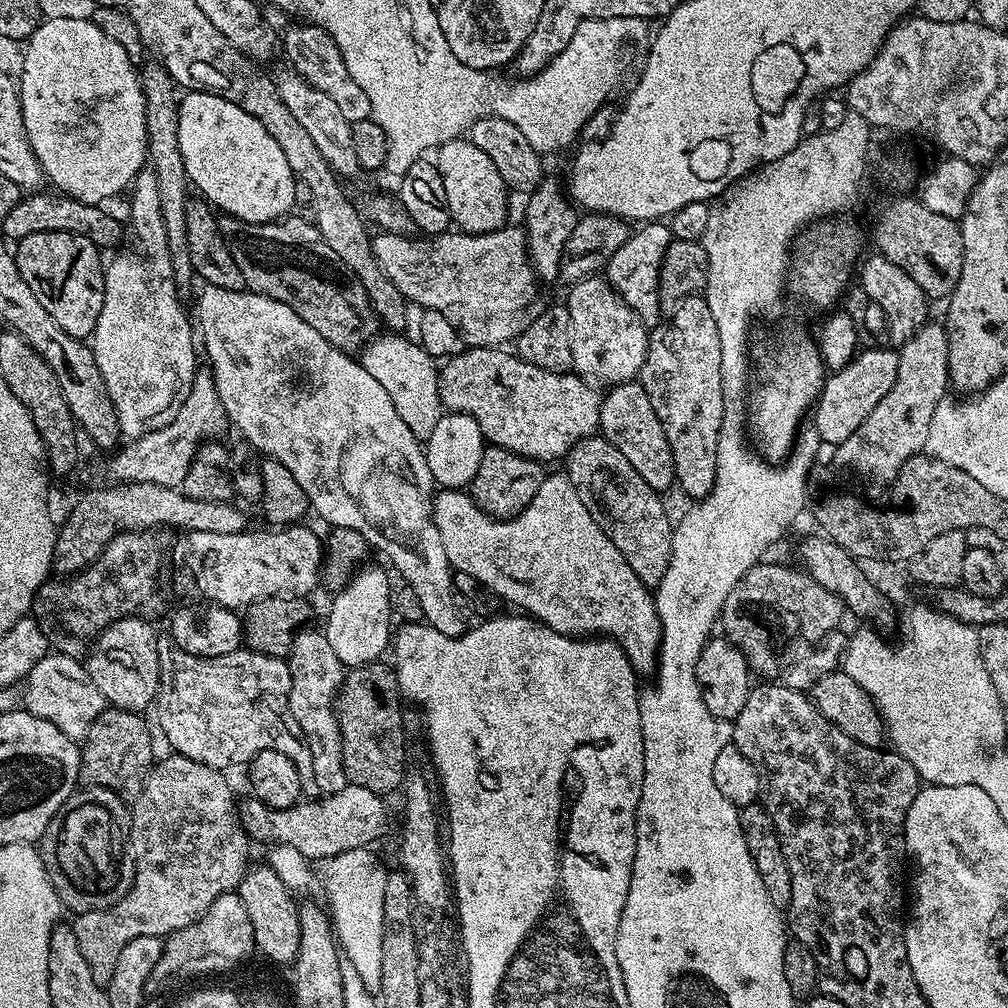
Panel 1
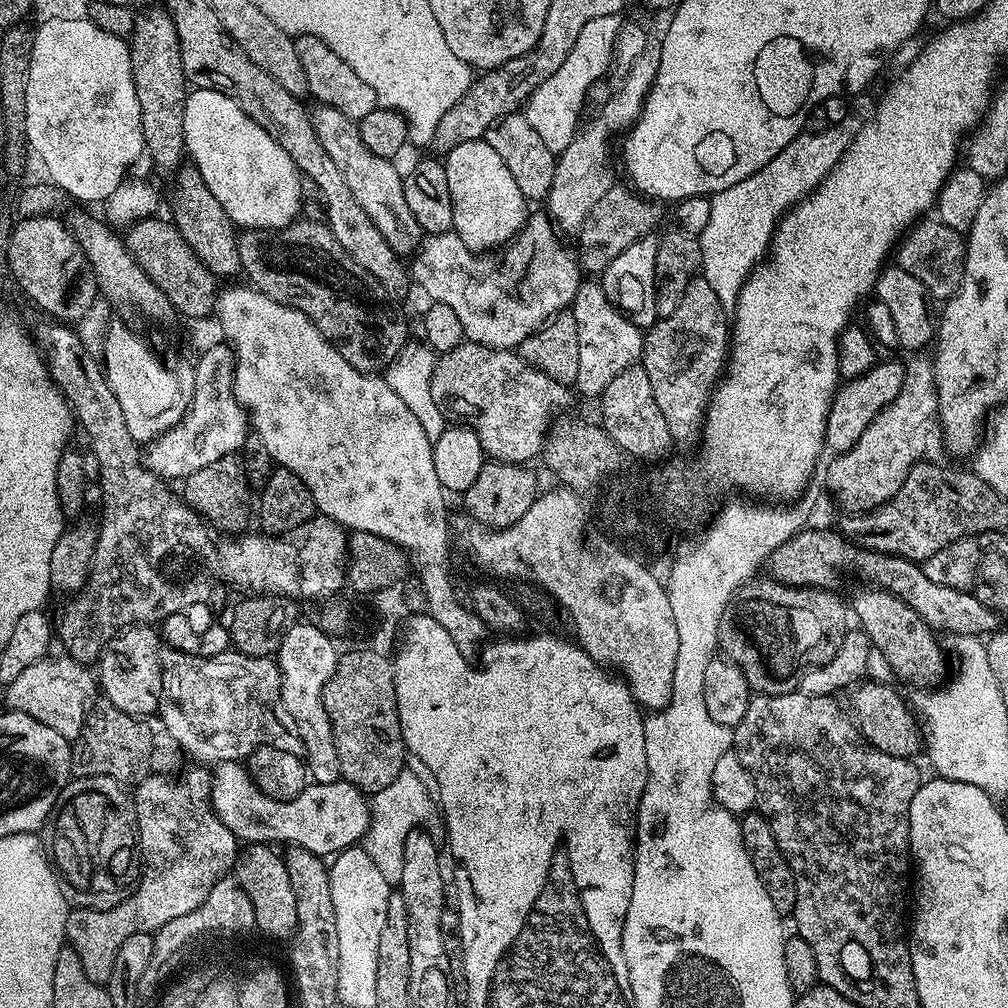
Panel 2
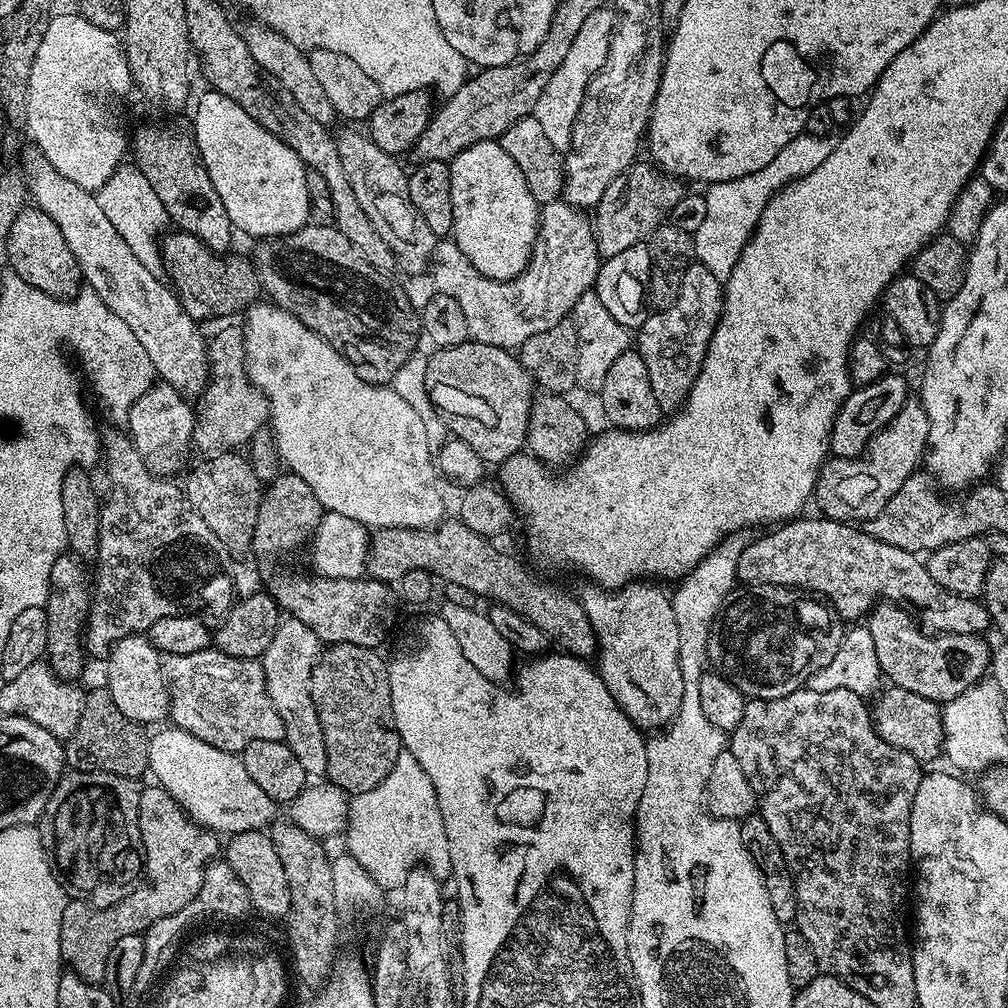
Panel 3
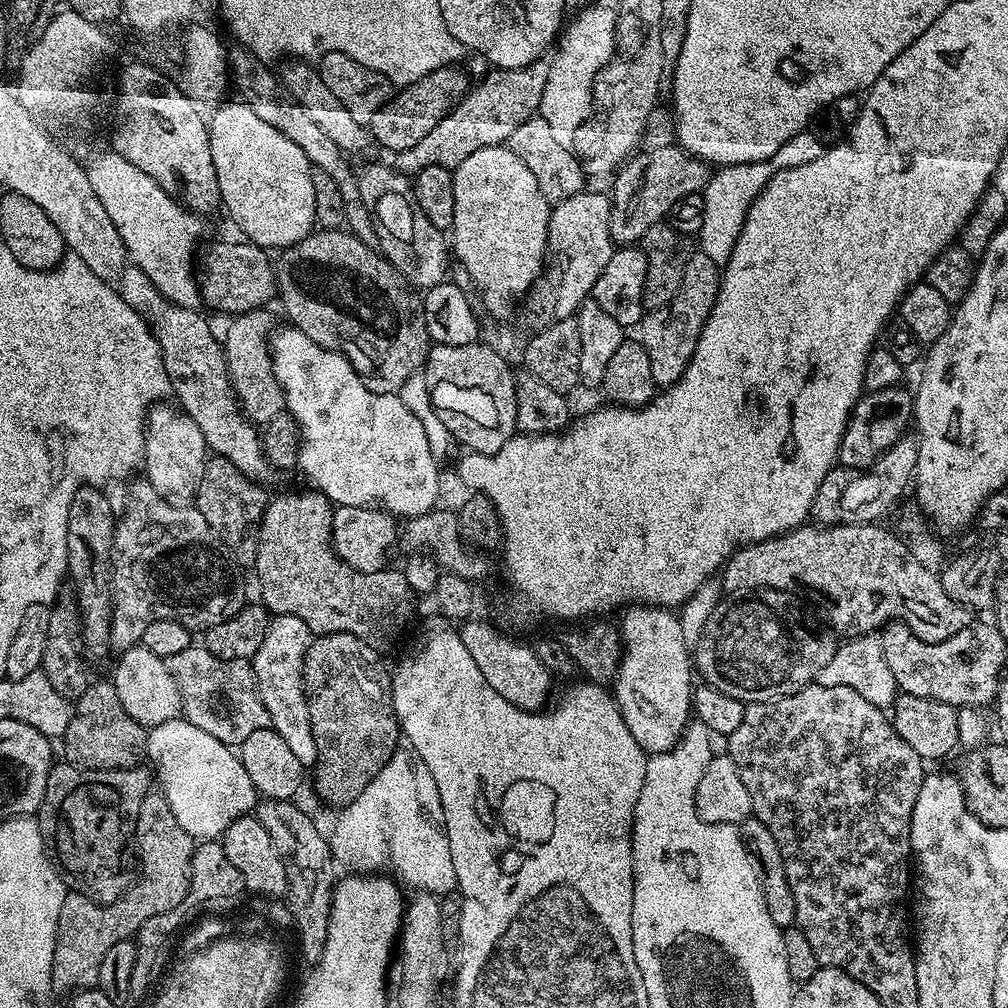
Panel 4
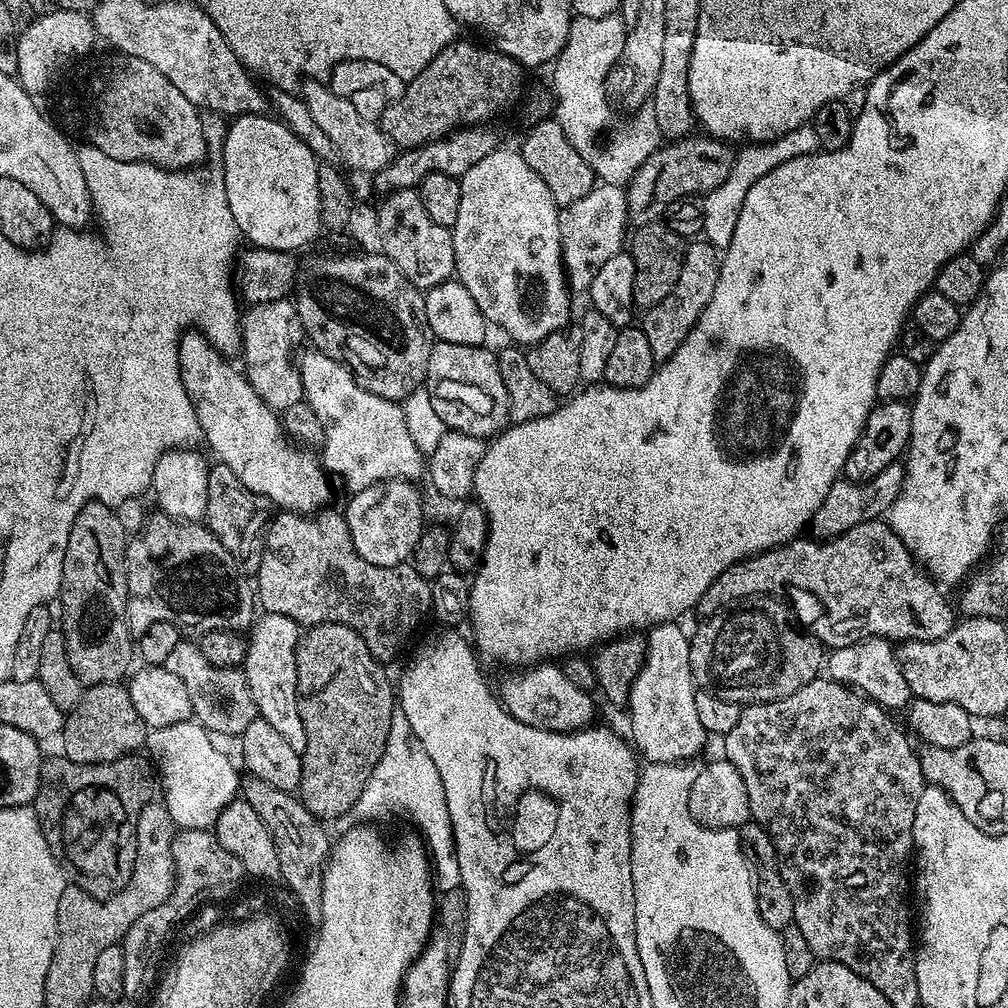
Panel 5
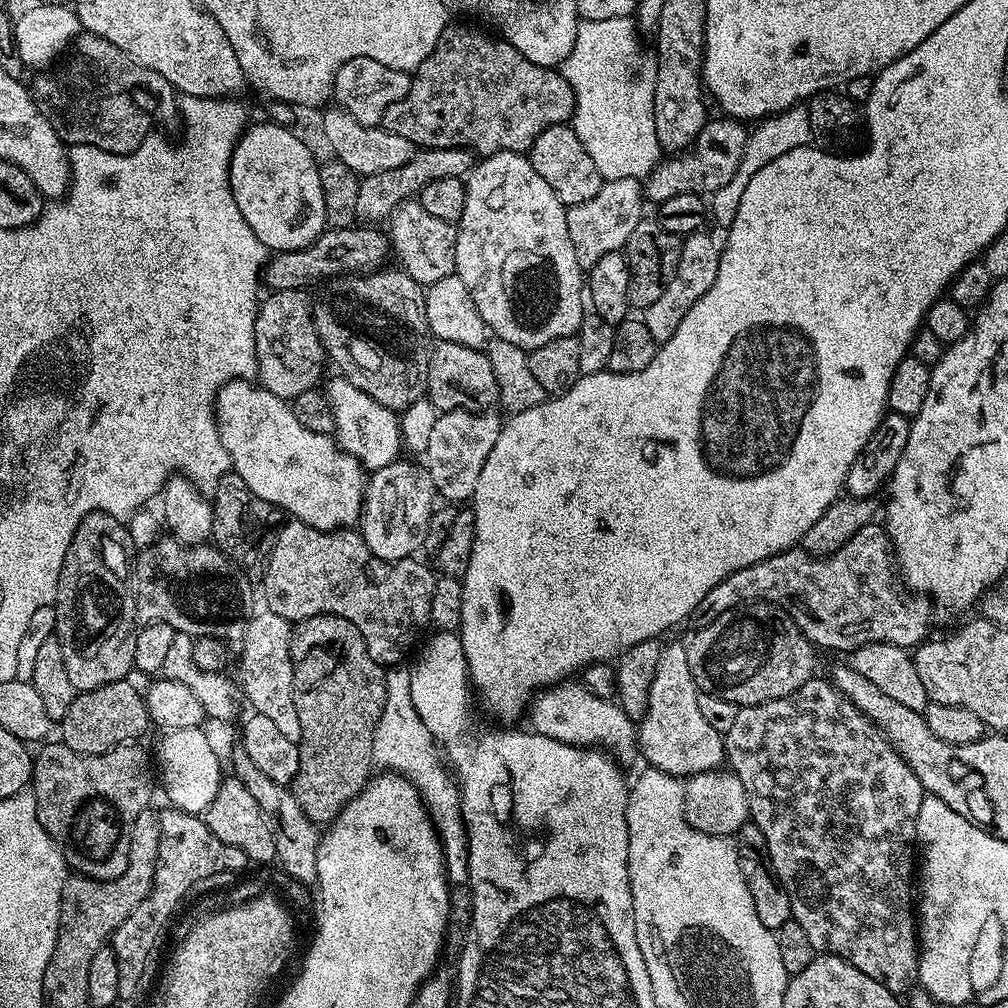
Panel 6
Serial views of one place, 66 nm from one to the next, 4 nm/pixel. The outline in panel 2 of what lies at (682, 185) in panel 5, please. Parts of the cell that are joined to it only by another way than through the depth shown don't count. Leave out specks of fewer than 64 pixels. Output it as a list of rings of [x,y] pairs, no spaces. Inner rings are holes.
[[[612,186],[606,194],[602,194],[602,198],[598,198],[598,202],[594,202],[594,210],[590,210],[590,214],[586,214],[586,218],[578,230],[578,237],[580,236],[578,259],[579,265],[585,273],[603,273],[604,268],[610,266],[610,262],[614,262],[614,258],[618,258],[618,254],[622,254],[622,250],[626,250],[626,246],[631,246],[633,242],[638,242],[638,238],[649,235],[653,231],[652,227],[660,220],[660,212],[656,209],[659,207],[655,203],[649,202],[645,197],[633,191],[631,187],[623,187]]]

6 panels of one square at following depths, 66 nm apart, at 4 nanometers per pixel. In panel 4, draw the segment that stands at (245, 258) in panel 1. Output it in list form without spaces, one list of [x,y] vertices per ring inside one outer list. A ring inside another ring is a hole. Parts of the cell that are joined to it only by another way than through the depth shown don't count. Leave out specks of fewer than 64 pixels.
[[[313,230],[302,242],[283,249],[279,256],[280,261],[277,259],[274,264],[276,290],[278,303],[288,315],[287,323],[302,330],[310,342],[341,352],[374,394],[399,393],[403,384],[423,369],[430,341],[421,297],[373,245],[363,244],[347,230]]]

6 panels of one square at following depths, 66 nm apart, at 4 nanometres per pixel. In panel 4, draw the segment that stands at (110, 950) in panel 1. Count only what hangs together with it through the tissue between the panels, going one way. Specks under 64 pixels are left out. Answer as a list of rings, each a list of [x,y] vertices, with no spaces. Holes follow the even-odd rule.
[[[150,794],[142,798],[136,823],[136,850],[140,877],[112,904],[96,904],[74,891],[65,895],[62,910],[58,910],[52,963],[52,986],[57,993],[72,994],[82,988],[97,987],[100,982],[98,970],[102,970],[106,950],[110,950],[114,942],[133,939],[136,931],[150,922],[154,914],[172,911],[187,895],[194,839],[178,826],[164,795]]]

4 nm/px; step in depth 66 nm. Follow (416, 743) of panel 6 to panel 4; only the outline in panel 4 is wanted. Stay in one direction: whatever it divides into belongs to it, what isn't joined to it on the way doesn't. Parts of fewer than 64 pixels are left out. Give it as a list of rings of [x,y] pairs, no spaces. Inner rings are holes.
[[[397,747],[386,766],[378,770],[374,782],[370,782],[370,786],[350,802],[350,806],[339,809],[335,815],[336,825],[330,831],[330,843],[332,859],[337,865],[349,864],[352,867],[349,869],[367,870],[372,874],[391,874],[397,881],[413,884],[413,889],[430,892],[437,898],[445,898],[457,891],[454,858],[450,858],[450,842],[444,829],[442,798],[438,798],[438,786],[434,786],[430,766],[426,766],[411,747]]]

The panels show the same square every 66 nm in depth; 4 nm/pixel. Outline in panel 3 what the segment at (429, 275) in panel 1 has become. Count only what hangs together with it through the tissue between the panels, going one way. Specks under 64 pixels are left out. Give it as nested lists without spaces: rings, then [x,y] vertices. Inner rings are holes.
[[[558,199],[541,207],[540,231],[532,247],[531,258],[527,266],[512,280],[492,280],[485,278],[480,271],[466,258],[456,242],[450,238],[439,241],[436,245],[433,262],[430,266],[430,276],[434,278],[435,288],[441,295],[454,298],[465,315],[469,337],[484,345],[498,346],[509,350],[519,349],[523,342],[550,330],[555,323],[567,319],[571,315],[574,303],[585,292],[595,287],[597,272],[602,263],[602,257],[597,250],[595,227],[585,213],[573,207],[567,201]]]

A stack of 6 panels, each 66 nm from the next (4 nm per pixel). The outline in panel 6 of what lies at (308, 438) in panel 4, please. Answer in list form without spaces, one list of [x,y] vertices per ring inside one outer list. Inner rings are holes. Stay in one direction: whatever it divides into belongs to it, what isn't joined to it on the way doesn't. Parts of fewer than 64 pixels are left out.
[[[335,378],[326,387],[332,414],[336,417],[334,438],[345,451],[356,457],[365,469],[375,470],[392,464],[401,455],[402,437],[400,435],[400,416],[386,406],[374,402],[370,394],[358,390],[348,380]]]

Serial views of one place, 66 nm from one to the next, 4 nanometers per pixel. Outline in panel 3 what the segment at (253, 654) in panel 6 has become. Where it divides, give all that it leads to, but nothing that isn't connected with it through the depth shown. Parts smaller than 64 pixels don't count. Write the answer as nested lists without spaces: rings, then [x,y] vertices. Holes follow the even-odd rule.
[[[284,618],[281,619],[278,630],[274,630],[274,639],[270,646],[266,646],[262,657],[270,702],[274,702],[274,710],[282,714],[286,743],[290,750],[294,750],[302,770],[306,770],[309,778],[323,777],[328,771],[326,738],[322,738],[322,722],[318,722],[312,697],[312,671],[321,655],[322,641],[318,634],[314,634],[310,626],[302,626],[302,622]]]

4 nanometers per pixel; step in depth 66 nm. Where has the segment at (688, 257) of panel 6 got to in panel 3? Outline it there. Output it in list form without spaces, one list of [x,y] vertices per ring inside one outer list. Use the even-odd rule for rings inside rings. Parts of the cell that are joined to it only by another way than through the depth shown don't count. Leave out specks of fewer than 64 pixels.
[[[693,262],[688,265],[686,274],[682,274],[682,286],[678,286],[674,302],[659,310],[649,311],[646,322],[642,322],[642,326],[635,333],[634,344],[642,362],[646,362],[646,371],[650,373],[650,386],[654,390],[656,405],[661,413],[675,412],[690,394],[702,370],[710,338],[723,312],[724,284],[714,278],[714,274],[710,274],[706,266]]]

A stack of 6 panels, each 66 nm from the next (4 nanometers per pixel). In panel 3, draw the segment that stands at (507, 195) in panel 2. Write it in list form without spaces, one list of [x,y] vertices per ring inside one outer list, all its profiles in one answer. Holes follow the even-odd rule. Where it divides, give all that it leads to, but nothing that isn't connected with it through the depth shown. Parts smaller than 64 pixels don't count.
[[[496,140],[466,146],[448,164],[450,202],[454,202],[451,239],[474,268],[487,279],[512,280],[527,266],[540,231],[541,205],[537,204],[518,162]]]

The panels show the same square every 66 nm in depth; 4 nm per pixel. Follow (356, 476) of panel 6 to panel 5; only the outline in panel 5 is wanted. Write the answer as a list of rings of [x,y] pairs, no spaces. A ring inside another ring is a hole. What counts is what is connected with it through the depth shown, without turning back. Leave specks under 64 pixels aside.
[[[189,330],[180,338],[180,377],[184,383],[186,394],[196,411],[200,423],[200,434],[203,443],[212,447],[215,459],[219,463],[230,466],[238,482],[246,486],[246,490],[254,490],[254,494],[262,494],[277,509],[286,512],[303,512],[311,514],[319,512],[329,503],[332,488],[328,485],[330,476],[322,467],[322,460],[315,451],[290,442],[290,437],[284,431],[281,417],[275,408],[270,407],[250,386],[247,376],[239,367],[231,364],[231,359],[225,358],[201,332]]]

